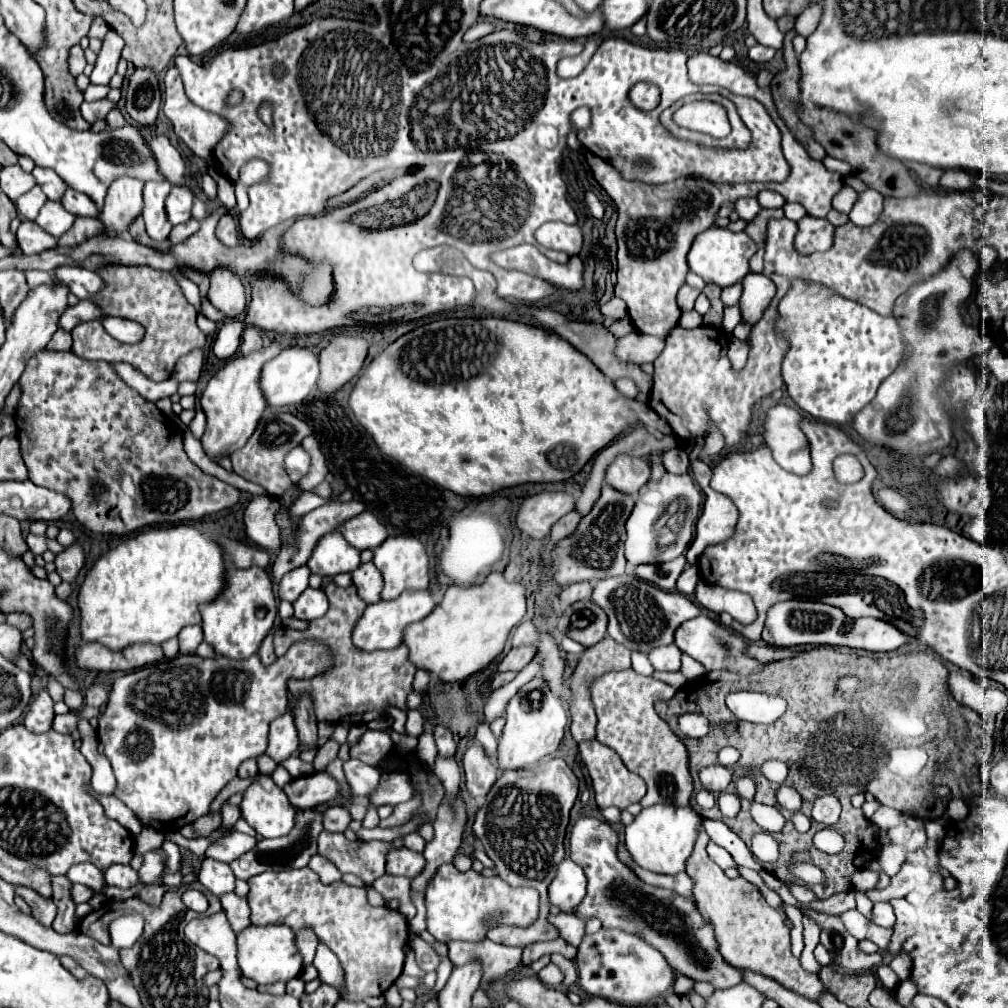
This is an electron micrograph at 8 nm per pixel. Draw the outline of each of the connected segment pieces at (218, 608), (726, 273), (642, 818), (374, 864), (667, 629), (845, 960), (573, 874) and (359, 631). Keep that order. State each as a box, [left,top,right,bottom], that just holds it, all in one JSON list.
[[199,567,277,659],[687,227,757,287],[625,805,701,875],[319,831,393,885],[591,575,701,653],[815,913,883,973],[549,859,587,913],[353,591,435,651]]

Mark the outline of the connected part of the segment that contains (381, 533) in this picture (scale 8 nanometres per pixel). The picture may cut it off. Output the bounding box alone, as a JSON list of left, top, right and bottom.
[335,511,387,551]

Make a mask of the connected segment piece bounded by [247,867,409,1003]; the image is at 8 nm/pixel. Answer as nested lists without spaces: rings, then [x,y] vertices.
[[[309,867],[291,869],[283,873],[261,873],[249,879],[249,907],[251,907],[251,923],[253,925],[271,925],[271,923],[285,923],[293,931],[301,927],[313,927],[317,931],[319,941],[325,941],[327,947],[339,957],[343,967],[343,989],[341,997],[345,1001],[363,1001],[365,997],[379,997],[383,995],[401,975],[405,951],[403,947],[409,941],[409,925],[407,919],[389,907],[373,907],[367,901],[367,893],[363,887],[351,887],[343,881],[323,885],[319,875],[313,873]]]

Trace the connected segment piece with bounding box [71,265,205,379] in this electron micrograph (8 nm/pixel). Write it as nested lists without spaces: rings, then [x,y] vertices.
[[[113,265],[107,269],[101,269],[99,275],[105,279],[107,287],[97,295],[93,301],[99,305],[105,313],[117,315],[123,319],[137,321],[143,325],[145,335],[139,343],[119,343],[117,339],[111,339],[107,331],[101,327],[99,321],[91,323],[79,323],[71,335],[73,335],[73,345],[71,351],[83,359],[103,359],[109,363],[121,361],[121,363],[131,363],[137,371],[141,371],[149,379],[169,379],[171,371],[177,363],[177,359],[185,353],[189,353],[195,347],[205,345],[205,335],[199,331],[195,317],[197,311],[185,303],[185,295],[175,281],[175,277],[169,271],[159,271],[147,265]]]

